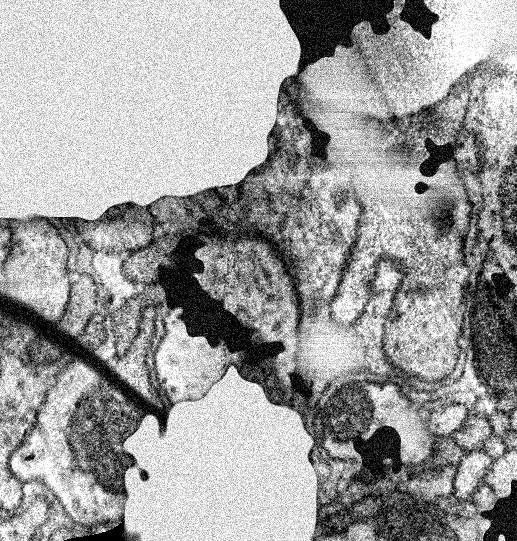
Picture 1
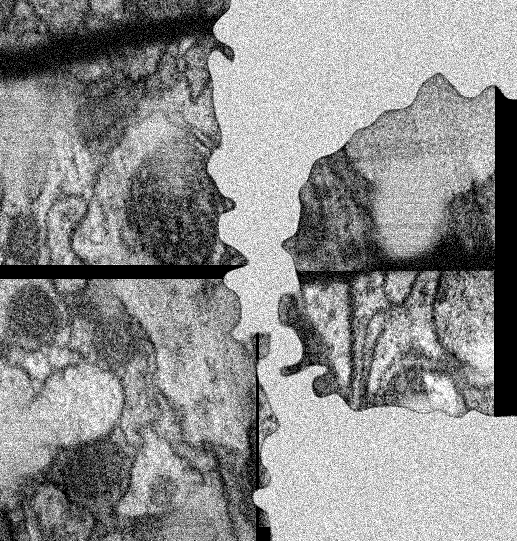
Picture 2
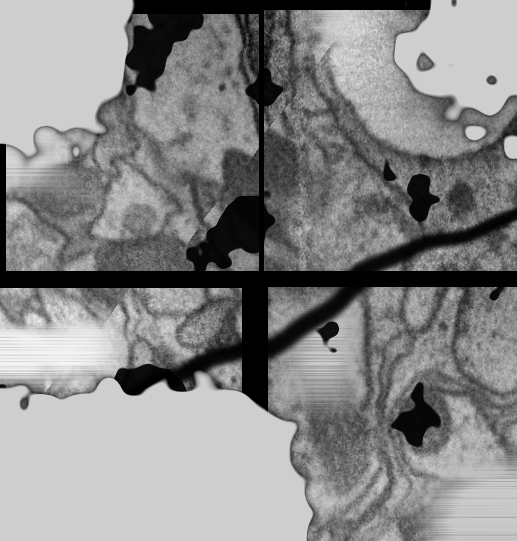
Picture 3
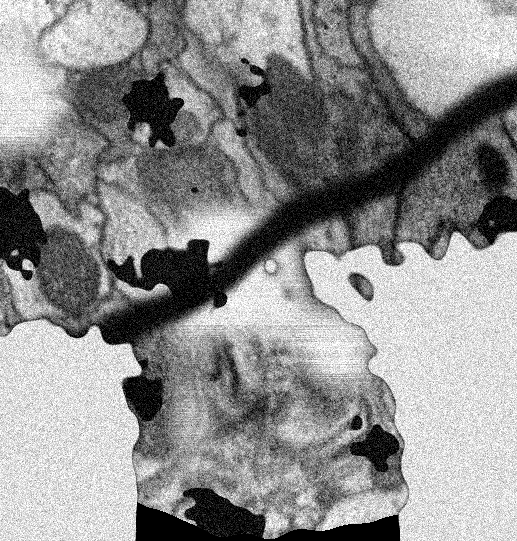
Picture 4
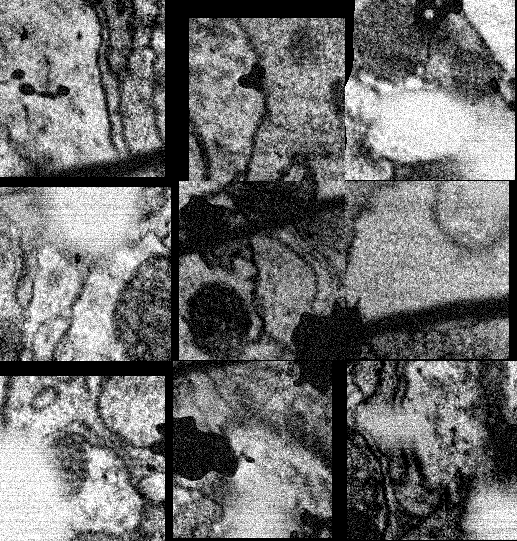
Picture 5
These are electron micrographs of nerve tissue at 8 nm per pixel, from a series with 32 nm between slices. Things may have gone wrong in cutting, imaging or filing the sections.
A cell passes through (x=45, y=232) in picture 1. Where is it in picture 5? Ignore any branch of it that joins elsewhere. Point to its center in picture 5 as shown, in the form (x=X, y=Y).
(x=285, y=288)

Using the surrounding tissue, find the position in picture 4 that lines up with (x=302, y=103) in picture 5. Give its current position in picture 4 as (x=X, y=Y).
(x=449, y=167)

